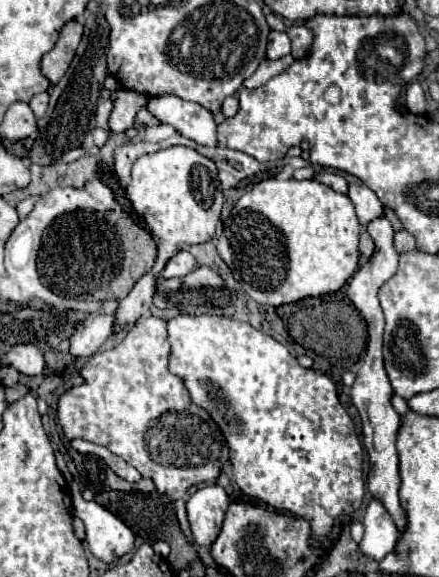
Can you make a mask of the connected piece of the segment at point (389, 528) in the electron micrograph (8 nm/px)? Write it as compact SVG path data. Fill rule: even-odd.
M373 499L367 507L367 513L363 517L363 527L365 527L365 535L359 543L359 551L367 559L381 561L385 555L393 551L399 533L391 515L377 499Z

